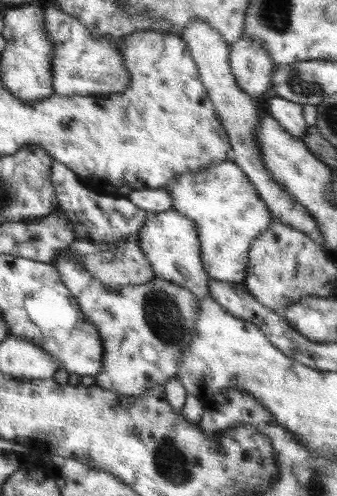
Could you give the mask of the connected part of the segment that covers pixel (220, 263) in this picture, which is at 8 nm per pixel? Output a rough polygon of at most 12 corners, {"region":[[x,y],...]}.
{"region":[[234,162],[163,185],[212,279],[242,285],[273,215]]}

